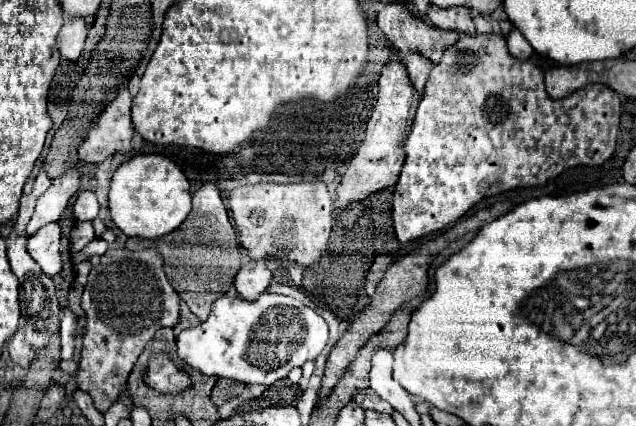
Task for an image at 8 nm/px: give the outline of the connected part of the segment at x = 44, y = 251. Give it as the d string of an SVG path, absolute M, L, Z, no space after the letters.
M49 223L41 227L35 235L29 237L29 243L27 243L29 255L51 277L61 271L59 245L61 245L61 227L57 223Z

